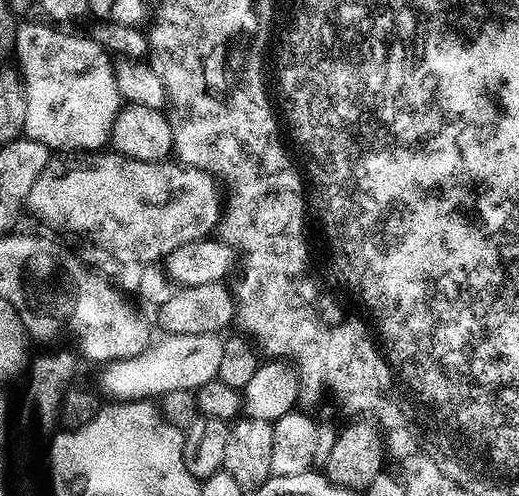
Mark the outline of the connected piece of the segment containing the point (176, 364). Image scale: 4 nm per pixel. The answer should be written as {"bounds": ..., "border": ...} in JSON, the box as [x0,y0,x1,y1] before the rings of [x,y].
{"bounds":[102,333,223,401],"border":[[[197,333],[196,335],[164,334],[164,339],[156,338],[145,353],[128,359],[118,359],[106,364],[103,371],[102,390],[111,394],[110,398],[115,401],[130,401],[144,397],[162,397],[173,389],[189,389],[198,392],[209,381],[219,378],[221,361],[223,360],[223,339],[213,333]]]}

